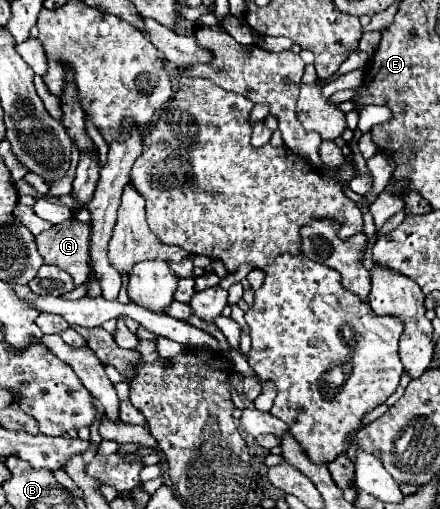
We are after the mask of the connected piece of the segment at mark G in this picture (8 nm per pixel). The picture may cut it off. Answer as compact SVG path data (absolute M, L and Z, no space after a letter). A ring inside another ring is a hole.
M67 219L51 229L35 235L35 245L47 265L65 269L75 285L83 285L91 277L89 265L89 225Z

